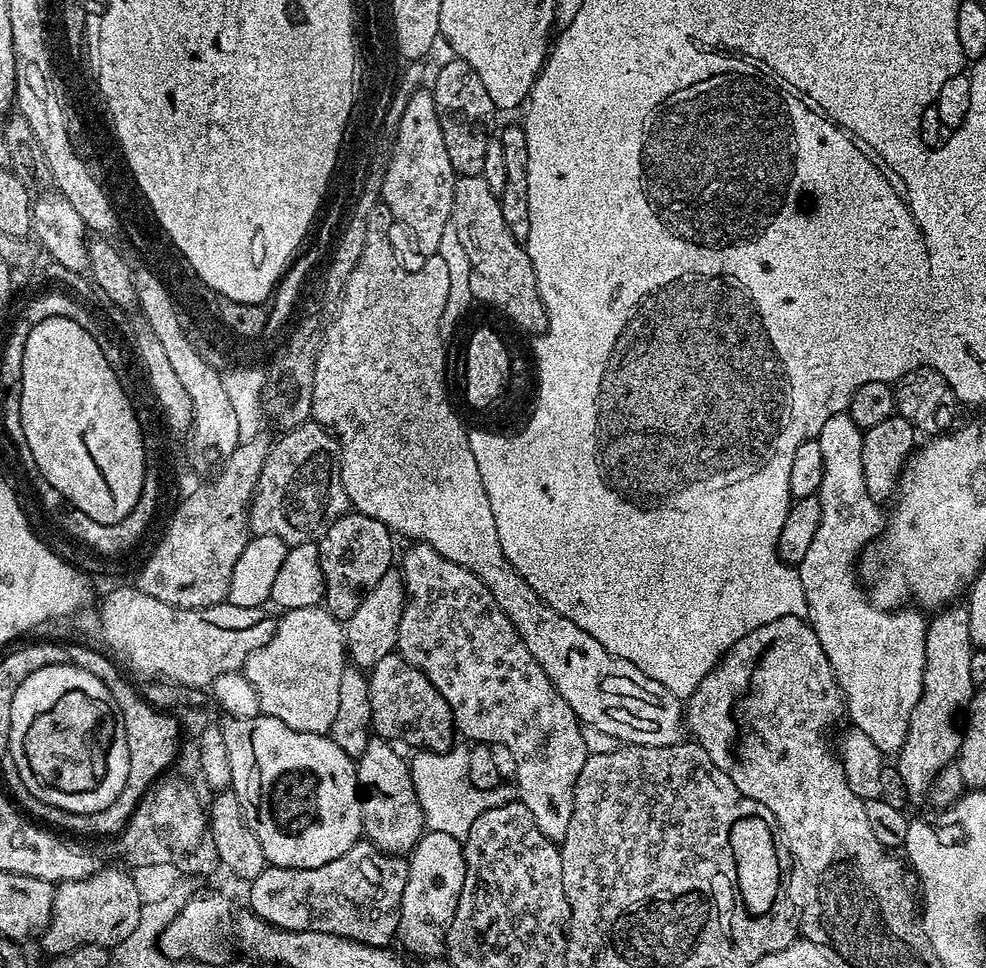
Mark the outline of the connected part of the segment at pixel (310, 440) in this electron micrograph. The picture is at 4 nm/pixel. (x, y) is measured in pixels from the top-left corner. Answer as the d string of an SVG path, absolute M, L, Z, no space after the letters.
M309 422L307 424L300 424L297 428L287 429L283 433L284 436L280 441L273 443L268 450L268 457L266 462L262 466L262 474L258 478L256 483L256 489L252 495L252 501L248 507L248 530L252 536L265 536L266 534L274 534L278 538L282 538L282 542L286 542L288 545L293 544L306 544L313 538L319 537L323 533L324 529L328 527L331 521L337 520L338 517L343 516L345 512L349 511L350 505L348 503L348 495L346 490L342 486L342 478L340 477L340 466L337 463L340 455L340 442L328 431L327 428L322 427L321 424L315 422Z

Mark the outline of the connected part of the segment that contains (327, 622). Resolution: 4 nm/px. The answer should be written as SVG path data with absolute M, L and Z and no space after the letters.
M289 608L276 621L276 629L266 642L246 658L244 676L258 694L260 711L278 722L286 722L294 730L331 733L334 714L338 714L338 686L342 683L342 670L346 666L346 628L327 608Z

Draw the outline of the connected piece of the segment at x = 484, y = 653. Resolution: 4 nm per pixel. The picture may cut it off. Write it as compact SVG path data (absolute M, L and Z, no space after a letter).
M416 542L411 547L402 565L405 598L402 622L398 622L396 652L410 662L410 666L424 672L438 694L446 698L459 735L461 732L469 736L469 741L489 746L501 744L510 749L510 754L514 754L514 787L519 803L534 814L534 822L538 822L538 830L542 830L546 838L563 840L570 826L570 814L574 814L574 786L590 755L586 742L582 742L580 721L574 710L566 706L566 698L562 698L550 678L546 678L542 666L534 662L530 650L526 650L522 638L518 638L518 630L514 630L508 615L494 602L490 590L486 590L479 578L442 558L429 544Z

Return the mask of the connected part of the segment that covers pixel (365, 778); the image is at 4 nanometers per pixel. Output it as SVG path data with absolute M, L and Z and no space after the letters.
M369 739L356 760L356 782L360 793L360 812L364 815L363 835L381 852L408 854L426 831L424 811L412 785L408 760L398 758L387 740Z

